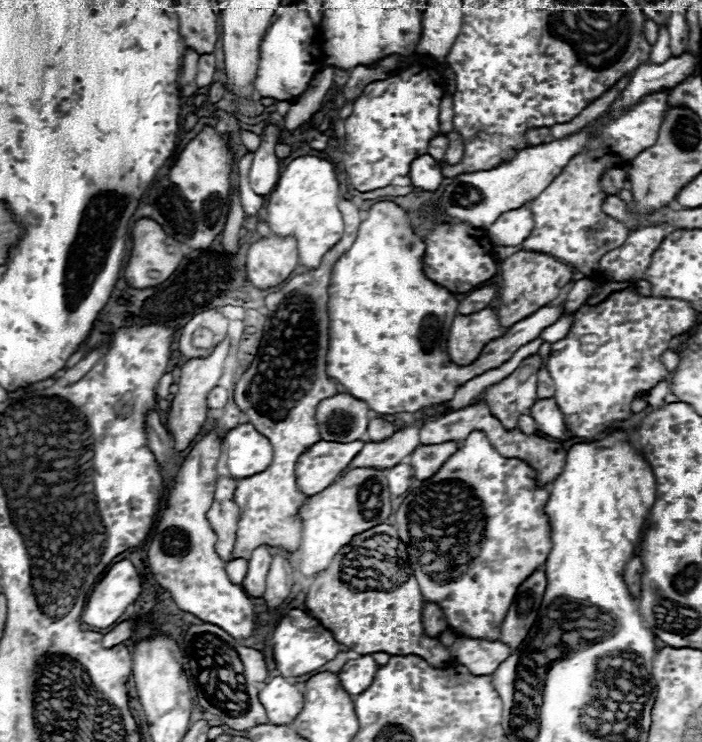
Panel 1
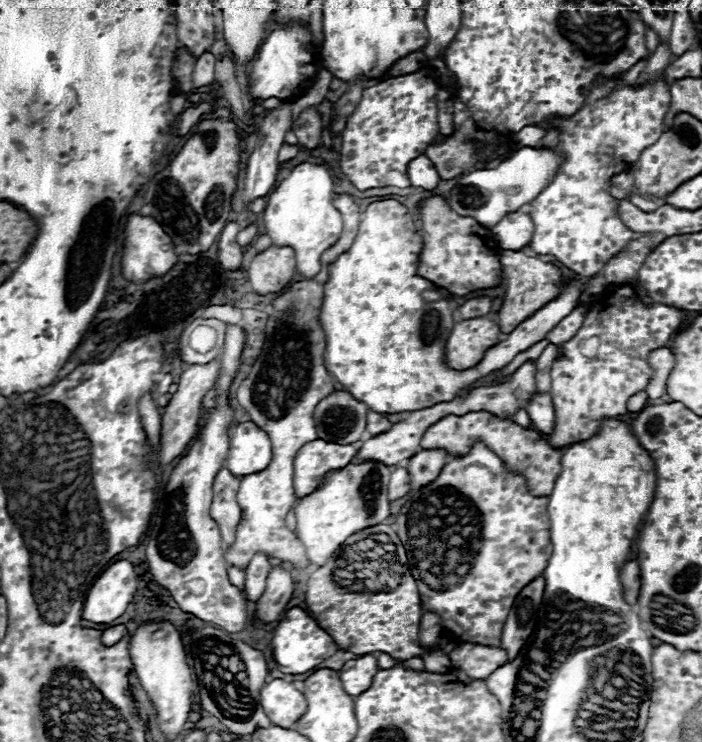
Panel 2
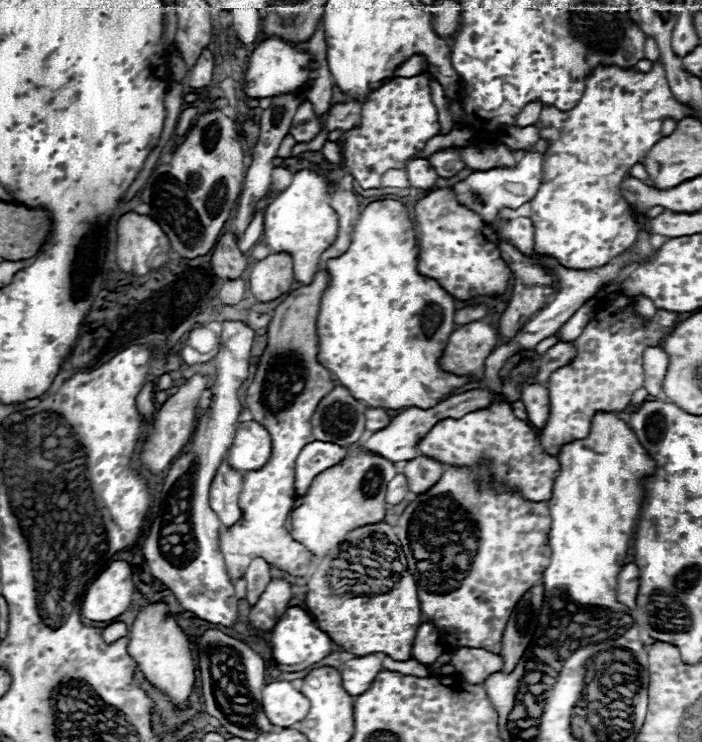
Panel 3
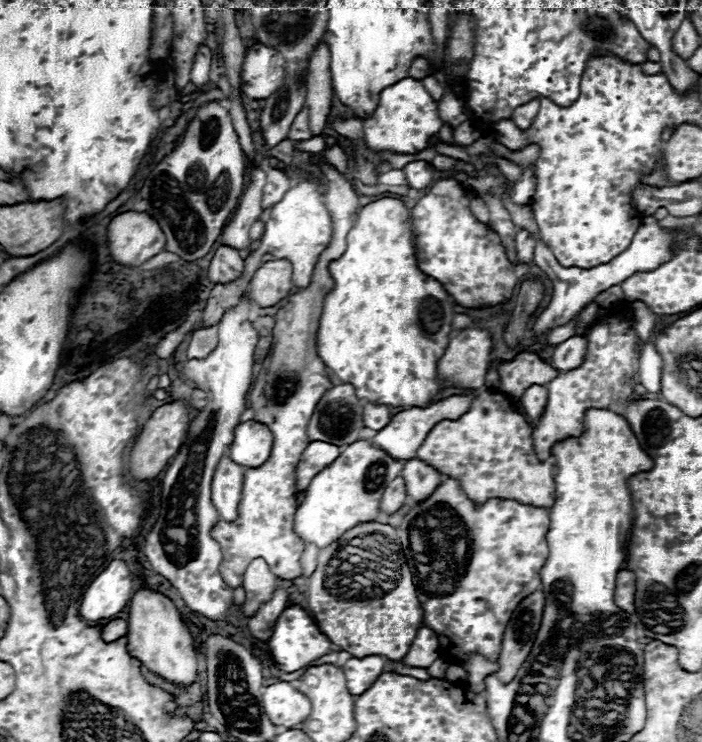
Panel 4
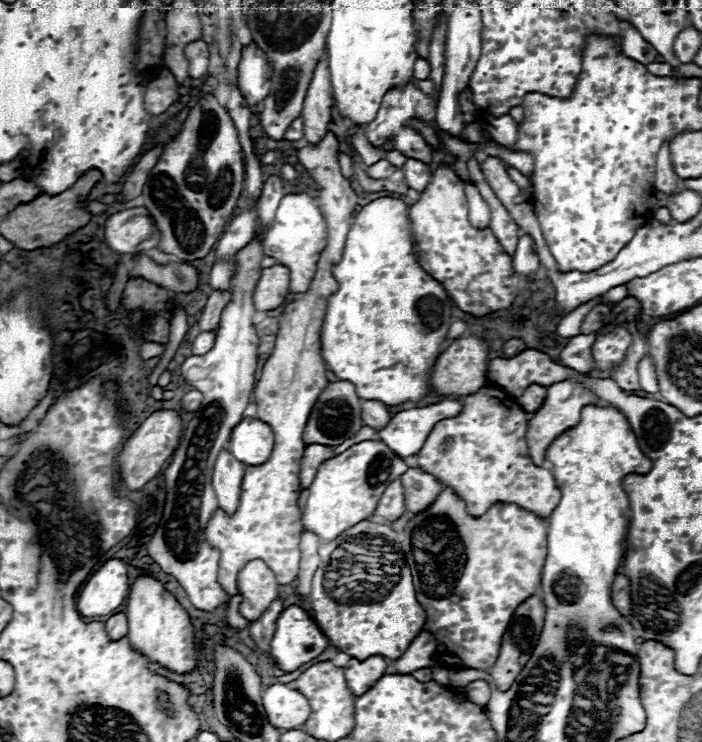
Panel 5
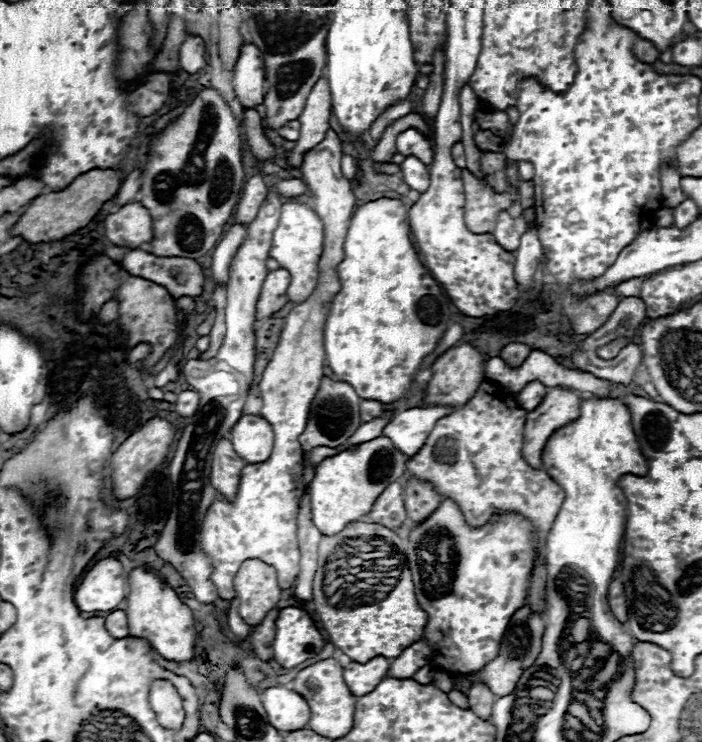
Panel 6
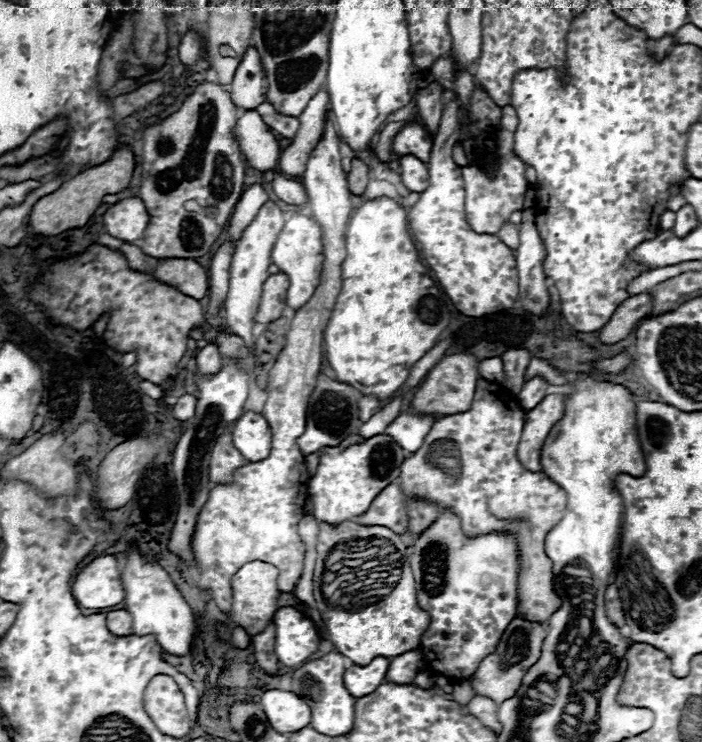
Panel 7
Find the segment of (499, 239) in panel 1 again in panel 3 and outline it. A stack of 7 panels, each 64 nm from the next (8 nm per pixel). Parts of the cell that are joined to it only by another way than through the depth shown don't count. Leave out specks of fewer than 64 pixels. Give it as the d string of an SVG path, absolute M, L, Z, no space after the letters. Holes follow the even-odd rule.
M518 216L518 218L510 218L502 224L502 228L498 230L500 240L506 240L510 244L514 244L522 254L532 254L534 248L534 226L530 218Z

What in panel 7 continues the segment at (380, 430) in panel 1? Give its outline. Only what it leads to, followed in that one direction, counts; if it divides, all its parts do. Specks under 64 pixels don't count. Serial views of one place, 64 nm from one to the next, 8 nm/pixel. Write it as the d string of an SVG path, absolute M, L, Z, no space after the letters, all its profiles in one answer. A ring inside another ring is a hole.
M360 396L360 400L358 400L360 420L362 420L362 422L368 422L382 406L384 406L384 402L378 400L376 396Z

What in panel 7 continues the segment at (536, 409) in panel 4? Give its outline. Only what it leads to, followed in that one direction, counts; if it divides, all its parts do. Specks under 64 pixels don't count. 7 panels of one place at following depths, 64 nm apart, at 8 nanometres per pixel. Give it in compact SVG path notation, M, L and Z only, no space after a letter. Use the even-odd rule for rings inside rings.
M534 376L532 380L524 382L524 386L522 386L520 394L518 394L518 404L524 410L532 410L532 408L536 408L544 400L546 390L548 390L548 382L542 380L540 376Z

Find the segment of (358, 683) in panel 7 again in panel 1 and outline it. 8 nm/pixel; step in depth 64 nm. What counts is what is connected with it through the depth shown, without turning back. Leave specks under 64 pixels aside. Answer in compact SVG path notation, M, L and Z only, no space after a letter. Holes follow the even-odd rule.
M366 654L366 656L360 656L358 660L346 662L344 668L338 672L338 678L342 682L342 688L350 696L358 696L372 684L376 670L378 670L378 664L370 654Z

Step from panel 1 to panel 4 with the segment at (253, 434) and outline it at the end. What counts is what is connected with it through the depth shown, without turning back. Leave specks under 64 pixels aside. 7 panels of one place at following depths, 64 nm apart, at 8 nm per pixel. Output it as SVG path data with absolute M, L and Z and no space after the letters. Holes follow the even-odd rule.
M248 420L234 430L234 442L228 448L228 456L244 468L258 468L270 458L272 442L272 432L264 424Z

